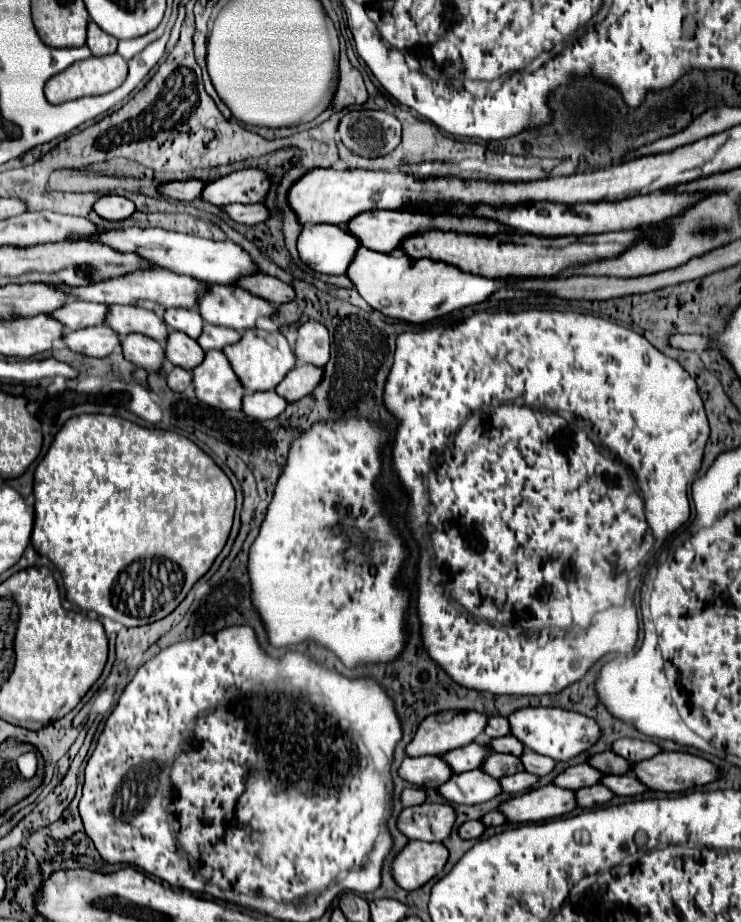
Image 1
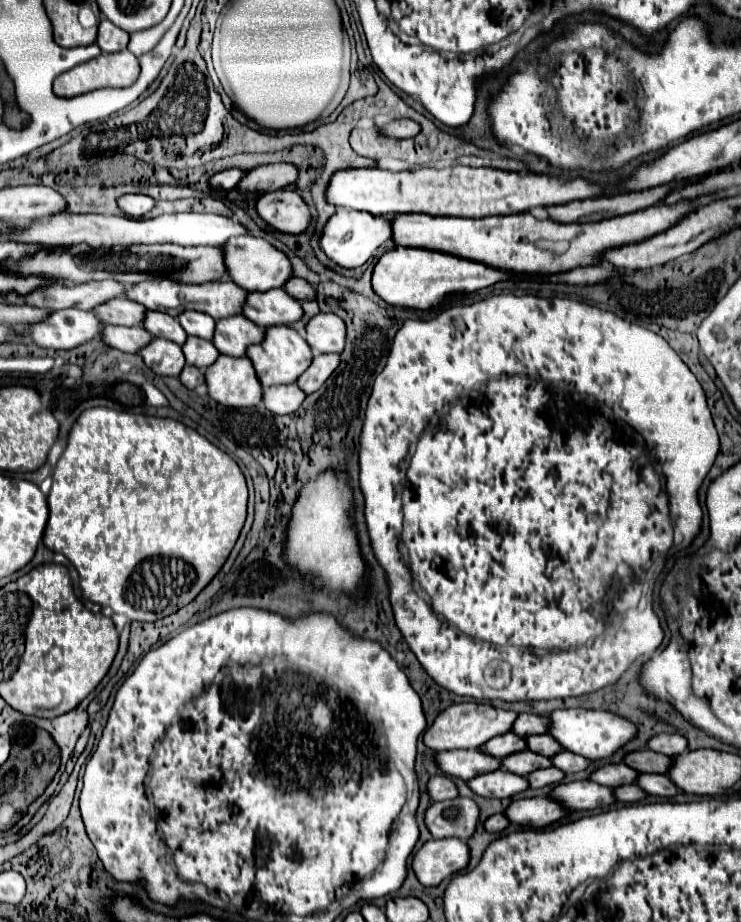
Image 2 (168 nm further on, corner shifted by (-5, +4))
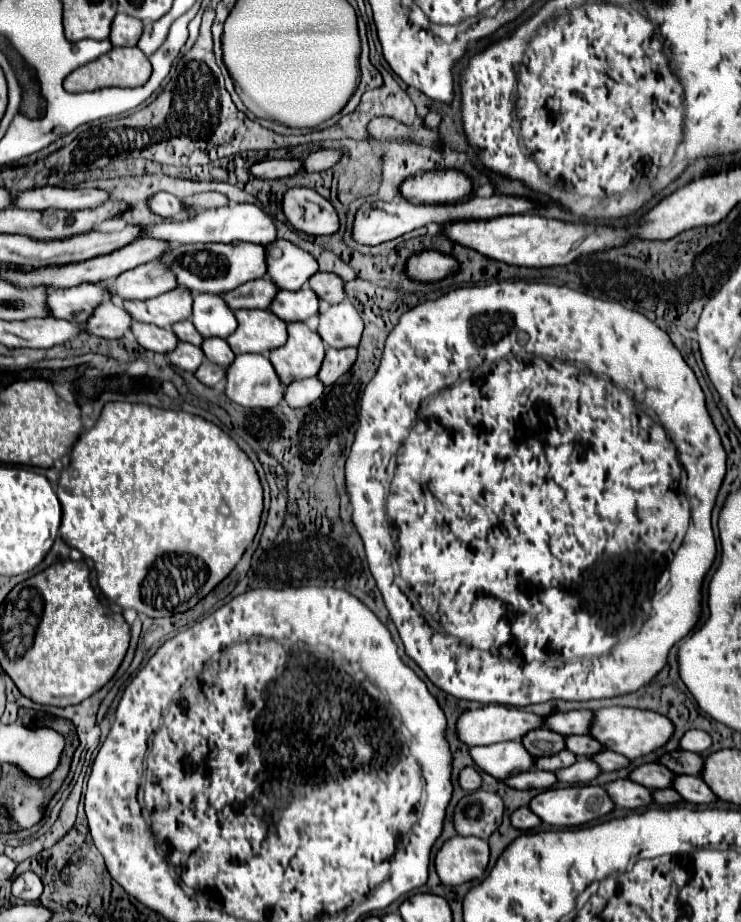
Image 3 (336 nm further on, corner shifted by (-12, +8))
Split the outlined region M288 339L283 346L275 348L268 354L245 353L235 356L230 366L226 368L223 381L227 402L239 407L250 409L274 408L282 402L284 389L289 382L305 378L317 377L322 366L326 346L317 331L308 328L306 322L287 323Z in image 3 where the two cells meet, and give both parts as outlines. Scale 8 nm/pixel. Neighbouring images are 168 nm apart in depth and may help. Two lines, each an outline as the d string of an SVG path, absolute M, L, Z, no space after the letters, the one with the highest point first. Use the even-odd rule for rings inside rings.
M306 322L287 323L286 330L287 342L267 354L280 382L288 386L294 380L317 377L326 350L323 340Z
M245 353L235 356L230 366L226 368L223 381L225 386L225 396L227 402L235 403L239 407L250 409L274 408L282 402L284 389L280 378L271 365L267 354Z

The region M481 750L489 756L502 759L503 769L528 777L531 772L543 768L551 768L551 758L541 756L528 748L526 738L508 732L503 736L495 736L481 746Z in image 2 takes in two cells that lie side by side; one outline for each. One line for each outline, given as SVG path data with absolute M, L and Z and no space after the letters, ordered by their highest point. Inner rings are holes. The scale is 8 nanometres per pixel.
M508 732L503 736L495 736L481 746L481 750L489 756L503 759L510 754L518 753L523 750L529 750L526 738L515 735L515 732Z
M530 749L510 754L510 756L505 756L502 759L503 769L525 777L528 777L535 770L551 768L552 765L551 758L541 756L541 754L532 752Z

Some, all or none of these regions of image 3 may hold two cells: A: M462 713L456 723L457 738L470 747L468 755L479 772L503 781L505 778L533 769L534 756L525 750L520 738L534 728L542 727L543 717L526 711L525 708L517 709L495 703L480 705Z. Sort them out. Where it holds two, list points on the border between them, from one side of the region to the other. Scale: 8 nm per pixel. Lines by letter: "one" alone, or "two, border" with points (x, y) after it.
A: two, border (519, 740), (510, 739), (470, 747)

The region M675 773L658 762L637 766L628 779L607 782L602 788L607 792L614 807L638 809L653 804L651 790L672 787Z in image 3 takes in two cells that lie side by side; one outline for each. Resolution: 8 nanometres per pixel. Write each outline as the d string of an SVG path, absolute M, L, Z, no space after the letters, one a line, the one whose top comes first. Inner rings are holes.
M651 762L637 766L629 773L628 780L641 784L650 790L672 787L675 773L658 762Z
M613 780L602 787L607 792L614 807L619 809L638 809L653 804L650 788L636 784L632 780Z

